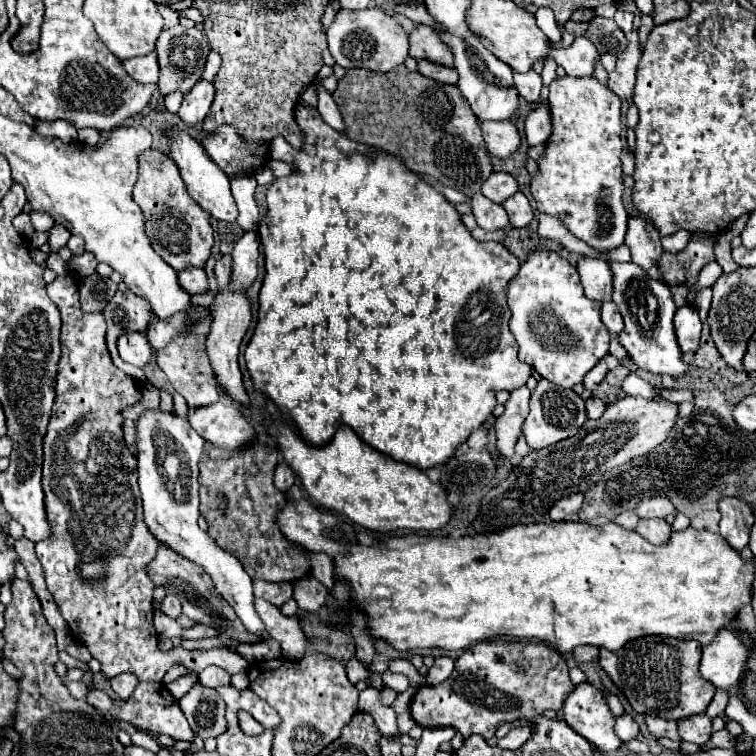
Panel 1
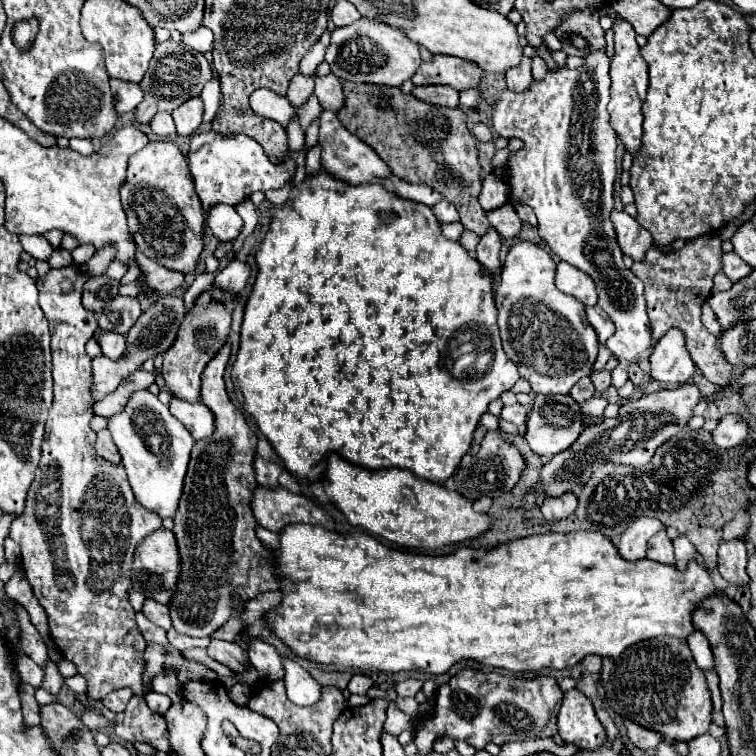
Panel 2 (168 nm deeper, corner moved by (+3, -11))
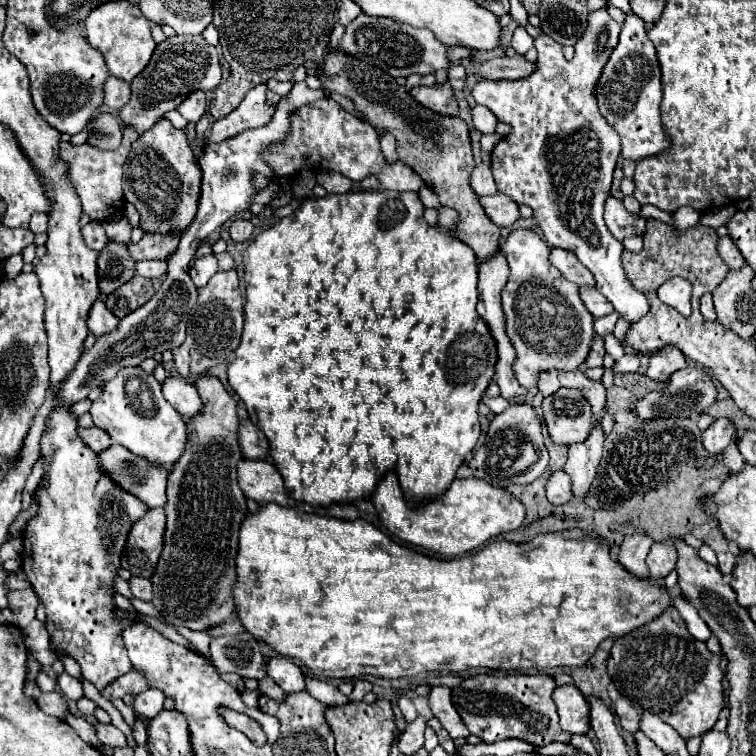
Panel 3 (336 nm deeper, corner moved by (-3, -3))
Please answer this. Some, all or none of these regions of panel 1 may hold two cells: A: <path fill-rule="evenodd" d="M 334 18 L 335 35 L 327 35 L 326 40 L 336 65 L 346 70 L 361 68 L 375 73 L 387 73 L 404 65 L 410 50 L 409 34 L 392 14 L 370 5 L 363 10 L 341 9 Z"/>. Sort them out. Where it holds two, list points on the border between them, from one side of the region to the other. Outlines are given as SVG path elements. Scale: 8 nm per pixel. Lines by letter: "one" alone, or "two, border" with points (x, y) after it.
A: one

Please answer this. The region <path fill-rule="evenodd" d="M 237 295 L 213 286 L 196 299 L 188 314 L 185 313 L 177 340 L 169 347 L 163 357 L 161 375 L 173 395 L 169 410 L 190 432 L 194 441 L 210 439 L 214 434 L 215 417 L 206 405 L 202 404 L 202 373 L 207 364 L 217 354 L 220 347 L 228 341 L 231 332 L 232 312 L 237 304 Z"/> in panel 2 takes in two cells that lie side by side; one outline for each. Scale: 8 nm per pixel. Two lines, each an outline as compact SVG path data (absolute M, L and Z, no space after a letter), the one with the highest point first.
M213 286L196 299L188 314L185 313L177 332L177 340L162 356L161 375L173 397L186 402L202 401L202 373L210 360L220 350L220 347L228 341L228 335L231 332L232 312L235 309L236 302L237 295L235 293L229 293L225 289L218 289L218 287Z
M172 398L169 410L190 432L194 441L210 439L214 434L215 417L202 402L186 402Z

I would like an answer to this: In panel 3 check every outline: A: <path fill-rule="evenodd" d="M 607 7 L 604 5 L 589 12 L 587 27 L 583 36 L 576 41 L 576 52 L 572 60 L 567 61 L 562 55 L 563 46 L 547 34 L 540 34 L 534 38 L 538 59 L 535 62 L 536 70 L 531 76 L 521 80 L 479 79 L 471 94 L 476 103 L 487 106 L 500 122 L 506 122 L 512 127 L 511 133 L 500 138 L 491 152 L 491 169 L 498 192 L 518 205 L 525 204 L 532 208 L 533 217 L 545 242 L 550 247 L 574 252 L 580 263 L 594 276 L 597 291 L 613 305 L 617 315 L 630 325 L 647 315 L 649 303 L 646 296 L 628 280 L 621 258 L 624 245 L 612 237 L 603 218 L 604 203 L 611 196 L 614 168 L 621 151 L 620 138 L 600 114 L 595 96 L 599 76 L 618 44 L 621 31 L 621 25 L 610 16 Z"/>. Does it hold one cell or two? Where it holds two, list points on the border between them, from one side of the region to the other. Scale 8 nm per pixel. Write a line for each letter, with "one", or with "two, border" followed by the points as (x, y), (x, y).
A: one

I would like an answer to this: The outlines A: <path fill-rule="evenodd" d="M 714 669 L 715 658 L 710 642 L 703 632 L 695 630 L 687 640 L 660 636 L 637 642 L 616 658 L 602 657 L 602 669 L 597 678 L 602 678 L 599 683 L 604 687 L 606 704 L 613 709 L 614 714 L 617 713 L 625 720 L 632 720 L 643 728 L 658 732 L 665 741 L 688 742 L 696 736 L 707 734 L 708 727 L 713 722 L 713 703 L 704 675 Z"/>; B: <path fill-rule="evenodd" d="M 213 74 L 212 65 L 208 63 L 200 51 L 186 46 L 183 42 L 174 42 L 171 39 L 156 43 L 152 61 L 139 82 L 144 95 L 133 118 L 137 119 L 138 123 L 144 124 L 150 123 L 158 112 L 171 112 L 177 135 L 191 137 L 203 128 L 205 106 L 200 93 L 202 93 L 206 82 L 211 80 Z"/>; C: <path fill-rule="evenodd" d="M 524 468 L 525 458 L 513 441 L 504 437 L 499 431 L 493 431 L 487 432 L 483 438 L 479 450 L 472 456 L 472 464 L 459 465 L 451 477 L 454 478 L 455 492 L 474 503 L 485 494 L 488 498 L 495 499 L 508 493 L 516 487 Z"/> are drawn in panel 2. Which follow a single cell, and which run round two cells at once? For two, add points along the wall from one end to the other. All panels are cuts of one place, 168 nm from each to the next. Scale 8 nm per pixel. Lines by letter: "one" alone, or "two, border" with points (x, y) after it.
A: two, border (687, 640), (686, 643), (693, 661), (703, 675)
B: two, border (199, 96), (195, 95), (188, 98), (171, 112)
C: one

